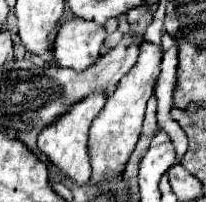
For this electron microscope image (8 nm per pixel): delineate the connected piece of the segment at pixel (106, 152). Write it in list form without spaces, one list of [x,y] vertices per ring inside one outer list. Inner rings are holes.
[[[145,42],[141,46],[141,54],[139,54],[137,64],[123,78],[123,82],[119,82],[115,92],[111,96],[107,96],[105,108],[93,120],[91,132],[89,132],[89,162],[91,162],[91,168],[93,168],[93,174],[91,174],[91,184],[93,186],[109,184],[111,180],[115,180],[123,172],[129,156],[133,154],[135,144],[139,140],[147,100],[153,94],[155,80],[161,72],[159,70],[161,56],[163,56],[163,50],[159,46],[155,46],[151,42]]]

